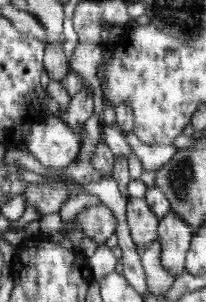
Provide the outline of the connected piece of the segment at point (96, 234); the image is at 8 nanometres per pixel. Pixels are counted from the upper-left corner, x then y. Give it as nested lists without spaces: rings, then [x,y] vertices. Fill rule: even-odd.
[[[102,202],[90,206],[71,222],[65,223],[64,237],[68,235],[72,223],[78,223],[83,235],[91,237],[98,245],[104,245],[104,241],[114,235],[116,229],[116,220],[111,209]]]

